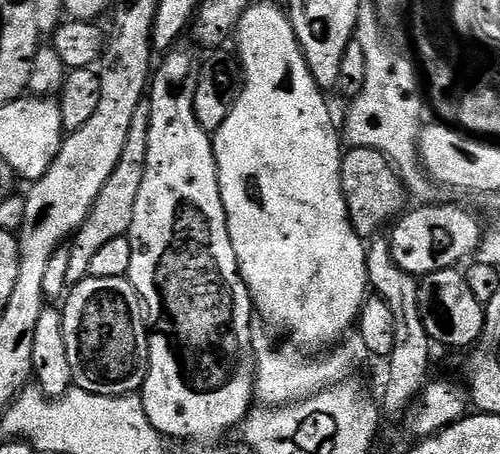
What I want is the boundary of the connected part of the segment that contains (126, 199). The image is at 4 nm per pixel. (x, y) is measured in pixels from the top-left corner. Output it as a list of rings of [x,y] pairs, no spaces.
[[[145,98],[133,113],[133,122],[129,125],[129,139],[125,141],[125,150],[121,150],[121,158],[109,174],[105,186],[101,186],[101,194],[97,194],[97,202],[89,210],[89,218],[75,231],[69,241],[69,271],[65,278],[68,285],[74,286],[91,275],[90,267],[96,253],[115,238],[126,237],[131,231],[133,222],[133,205],[137,203],[137,194],[141,190],[141,178],[145,178],[145,162],[149,154],[149,118],[151,102]]]

